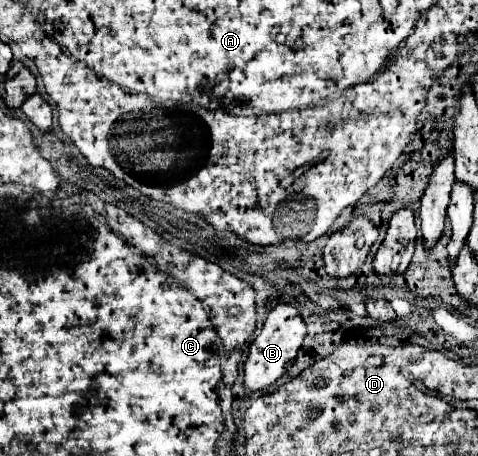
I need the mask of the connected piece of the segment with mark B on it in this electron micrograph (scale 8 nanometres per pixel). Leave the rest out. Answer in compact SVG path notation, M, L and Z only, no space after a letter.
M277 303L267 315L263 331L259 333L259 337L253 339L253 343L249 347L249 357L245 361L247 391L251 391L251 393L261 391L261 389L269 387L273 381L277 381L293 365L305 335L307 335L307 327L305 327L303 317L299 315L299 311L291 303Z

